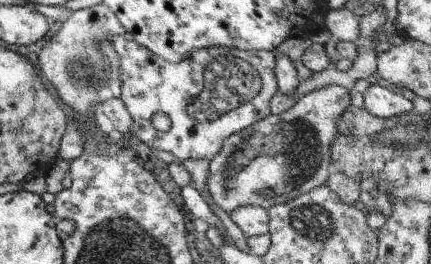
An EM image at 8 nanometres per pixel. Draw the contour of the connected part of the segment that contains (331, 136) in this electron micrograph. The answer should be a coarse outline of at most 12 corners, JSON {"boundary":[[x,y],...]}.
{"boundary":[[347,87],[233,133],[208,163],[229,215],[323,186]]}

